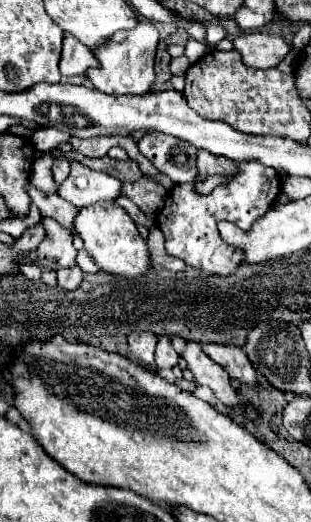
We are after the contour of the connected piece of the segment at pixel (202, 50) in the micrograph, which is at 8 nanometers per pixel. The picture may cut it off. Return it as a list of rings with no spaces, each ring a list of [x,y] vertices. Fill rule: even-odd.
[[[189,37],[185,46],[185,56],[191,64],[199,61],[208,52],[206,46]]]

